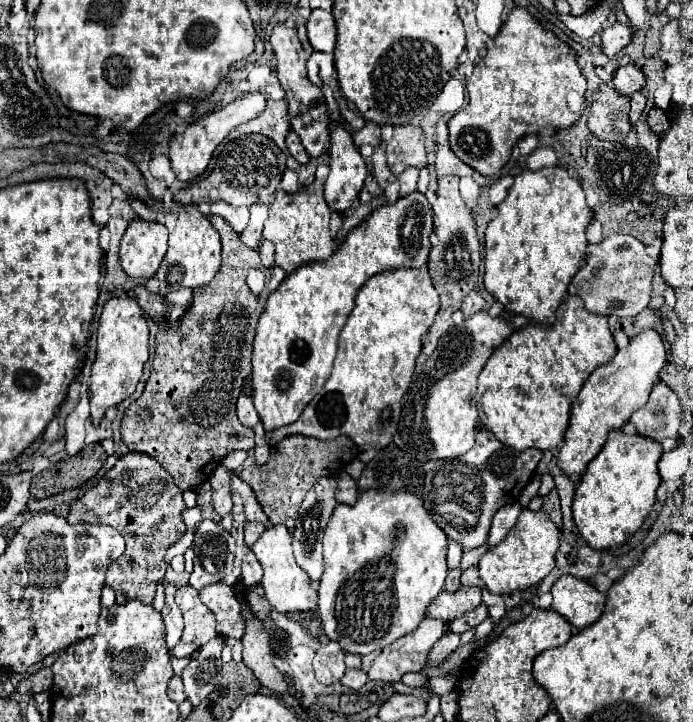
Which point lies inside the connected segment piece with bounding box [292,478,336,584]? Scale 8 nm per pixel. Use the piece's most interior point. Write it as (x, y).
(319, 504)

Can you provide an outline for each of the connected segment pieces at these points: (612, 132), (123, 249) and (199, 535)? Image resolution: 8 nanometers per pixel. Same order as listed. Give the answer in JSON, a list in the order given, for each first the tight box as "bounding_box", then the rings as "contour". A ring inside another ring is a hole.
[{"bounding_box":[588,82,630,142],"contour":[[[612,82],[602,84],[592,94],[592,106],[588,116],[588,128],[598,140],[622,142],[630,132],[628,122],[630,98],[616,94]]]},{"bounding_box":[120,220,168,278],"contour":[[[132,220],[120,244],[120,262],[132,278],[152,278],[164,260],[168,230],[156,222]]]},{"bounding_box":[190,520,234,590],"contour":[[[204,520],[194,534],[196,552],[194,572],[190,574],[190,586],[200,590],[208,584],[222,582],[234,564],[234,538],[218,522]]]}]

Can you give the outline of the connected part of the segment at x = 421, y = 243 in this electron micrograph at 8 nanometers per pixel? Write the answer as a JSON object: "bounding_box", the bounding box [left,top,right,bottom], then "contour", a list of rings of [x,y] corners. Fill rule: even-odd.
{"bounding_box":[252,192,432,430],"contour":[[[412,192],[404,198],[398,198],[390,206],[380,206],[374,210],[358,228],[354,228],[340,248],[326,260],[306,264],[294,270],[284,282],[278,286],[276,292],[270,294],[266,308],[258,320],[256,336],[254,336],[254,350],[252,350],[252,400],[254,408],[264,424],[264,430],[276,430],[282,426],[292,424],[308,402],[320,392],[324,382],[330,376],[332,362],[336,358],[338,348],[338,334],[346,324],[354,308],[354,300],[358,290],[366,284],[366,280],[374,274],[384,270],[396,268],[424,268],[430,254],[430,234],[432,234],[432,210],[424,194]]]}

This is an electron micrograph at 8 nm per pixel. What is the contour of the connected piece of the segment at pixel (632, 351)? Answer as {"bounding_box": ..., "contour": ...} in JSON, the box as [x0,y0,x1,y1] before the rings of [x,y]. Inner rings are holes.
{"bounding_box":[558,330,668,480],"contour":[[[646,330],[630,340],[624,350],[618,350],[618,354],[608,364],[596,368],[590,374],[580,394],[576,396],[576,404],[572,404],[570,426],[558,454],[558,468],[562,468],[570,480],[578,480],[584,474],[588,462],[602,450],[608,434],[622,428],[630,414],[648,402],[648,394],[664,366],[666,352],[668,350],[662,336],[654,330]]]}

